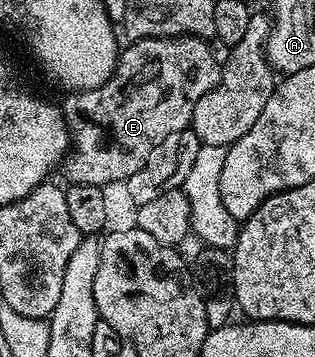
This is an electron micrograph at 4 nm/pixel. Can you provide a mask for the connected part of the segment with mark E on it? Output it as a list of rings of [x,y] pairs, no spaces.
[[[138,38],[126,50],[124,47],[120,51],[117,66],[103,85],[66,97],[69,99],[63,109],[63,122],[75,151],[64,163],[65,174],[70,178],[68,181],[102,188],[108,187],[108,182],[124,183],[125,179],[135,176],[143,164],[147,164],[147,156],[151,156],[167,136],[190,129],[195,104],[199,104],[199,100],[207,96],[207,92],[211,92],[221,79],[222,63],[219,58],[217,62],[209,46],[212,45],[203,38]]]

